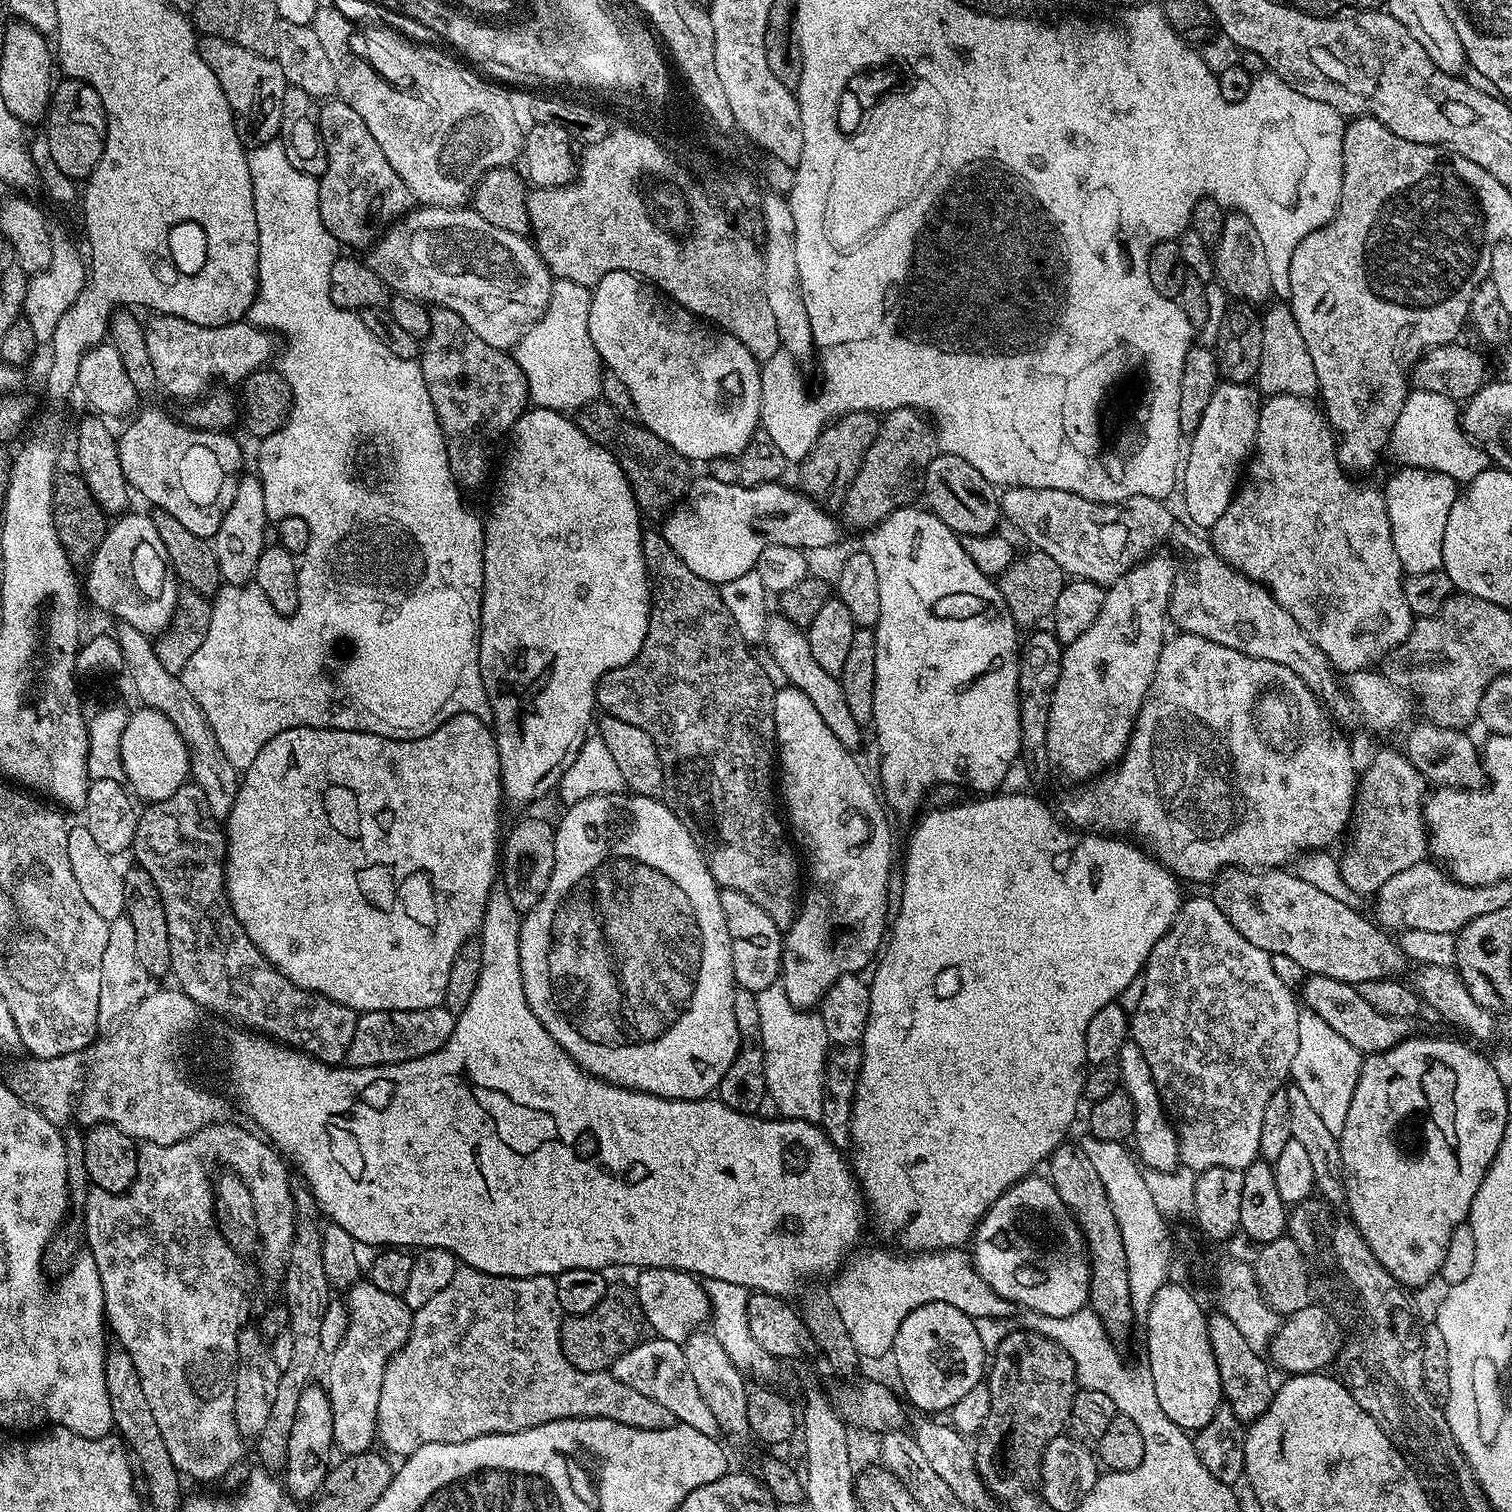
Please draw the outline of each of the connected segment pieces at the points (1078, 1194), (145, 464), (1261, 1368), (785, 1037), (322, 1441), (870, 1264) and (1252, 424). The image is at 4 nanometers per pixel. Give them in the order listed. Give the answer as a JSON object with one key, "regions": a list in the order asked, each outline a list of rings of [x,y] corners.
{"regions":[[[[1065,1142],[1056,1147],[1049,1156],[1047,1168],[1047,1179],[1052,1181],[1054,1190],[1058,1190],[1058,1198],[1062,1198],[1084,1235],[1088,1263],[1092,1269],[1092,1281],[1088,1291],[1090,1307],[1104,1323],[1113,1341],[1121,1342],[1120,1340],[1126,1339],[1132,1332],[1134,1309],[1130,1298],[1128,1263],[1122,1234],[1119,1232],[1118,1222],[1115,1221],[1111,1202],[1107,1200],[1106,1190],[1079,1143]]],[[[149,413],[146,418],[136,416],[132,422],[124,433],[119,433],[116,442],[122,474],[126,474],[131,491],[141,492],[152,508],[174,514],[190,534],[215,537],[226,510],[230,510],[230,502],[234,502],[242,475],[244,456],[239,442],[224,430],[176,424],[172,416]]],[[[1214,1312],[1208,1316],[1208,1337],[1218,1365],[1221,1395],[1227,1407],[1241,1423],[1252,1423],[1266,1412],[1272,1401],[1274,1383],[1270,1380],[1267,1361],[1264,1362],[1261,1353],[1248,1345],[1248,1341],[1224,1313]]],[[[779,982],[756,993],[758,1019],[762,1021],[762,1050],[766,1066],[768,1096],[774,1098],[785,1120],[809,1120],[819,1124],[822,1118],[824,1067],[828,1061],[830,1041],[822,1026],[819,1011],[796,1008]]],[[[316,1382],[309,1383],[302,1390],[302,1398],[298,1398],[298,1406],[294,1414],[294,1426],[290,1426],[290,1442],[286,1446],[286,1462],[283,1466],[282,1484],[296,1500],[311,1501],[328,1476],[328,1469],[333,1463],[334,1445],[332,1431],[332,1402],[327,1391]]],[[[895,1251],[859,1252],[841,1267],[831,1281],[830,1291],[856,1352],[862,1358],[868,1359],[869,1356],[876,1360],[879,1356],[887,1357],[891,1353],[898,1326],[902,1326],[902,1318],[922,1306],[920,1260],[910,1260],[906,1254],[897,1254]]],[[[1221,382],[1214,394],[1210,394],[1202,422],[1198,422],[1198,430],[1191,432],[1189,440],[1192,441],[1189,444],[1187,441],[1186,459],[1182,464],[1183,515],[1197,529],[1213,528],[1236,495],[1242,473],[1256,447],[1261,403],[1261,393],[1251,383]]]]}

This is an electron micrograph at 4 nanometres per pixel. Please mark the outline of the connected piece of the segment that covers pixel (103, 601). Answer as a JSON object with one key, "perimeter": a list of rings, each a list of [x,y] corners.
{"perimeter":[[[121,515],[109,527],[92,553],[86,565],[88,581],[83,581],[82,588],[87,599],[89,596],[102,611],[117,616],[119,623],[134,626],[134,630],[142,630],[149,638],[155,638],[167,632],[176,615],[178,581],[168,563],[166,546],[162,546],[162,538],[154,530],[151,515],[128,515]]]}

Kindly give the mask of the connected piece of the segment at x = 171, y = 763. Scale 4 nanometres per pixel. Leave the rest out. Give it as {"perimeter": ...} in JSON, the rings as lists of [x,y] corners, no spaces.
{"perimeter":[[[140,706],[137,707],[137,709],[137,712],[133,711],[131,715],[129,715],[128,721],[126,722],[126,730],[122,730],[122,766],[124,767],[124,780],[126,781],[127,787],[131,789],[137,797],[140,795],[141,798],[144,799],[144,802],[155,802],[162,798],[170,798],[170,794],[174,794],[174,790],[181,788],[189,779],[188,747],[186,746],[186,742],[182,742],[182,734],[178,734],[178,730],[174,730],[174,724],[170,722],[170,718],[166,718],[166,714],[162,714],[158,710],[147,706]]]}

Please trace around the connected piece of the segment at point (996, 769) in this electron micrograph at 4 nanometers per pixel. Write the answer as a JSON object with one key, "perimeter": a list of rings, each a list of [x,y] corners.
{"perimeter":[[[909,506],[892,512],[881,524],[867,533],[862,544],[863,551],[874,558],[874,570],[878,570],[878,599],[882,601],[880,617],[874,629],[876,653],[874,654],[874,714],[871,727],[876,728],[876,748],[880,751],[880,780],[878,788],[882,800],[889,809],[900,816],[915,817],[925,803],[928,789],[935,784],[958,784],[973,788],[976,794],[992,794],[1008,776],[1012,763],[1017,763],[1020,754],[1020,695],[1018,694],[1018,670],[1020,669],[1021,645],[1016,645],[1018,625],[1013,620],[1006,602],[1002,598],[997,581],[982,574],[974,566],[970,554],[962,546],[960,536],[923,507]]]}

